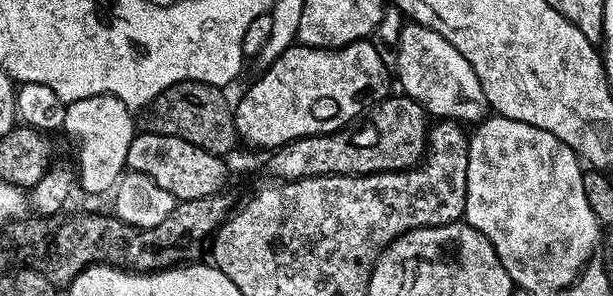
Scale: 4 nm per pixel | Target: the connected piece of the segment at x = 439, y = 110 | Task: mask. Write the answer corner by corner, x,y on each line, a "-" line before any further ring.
408,25
397,38
395,78
401,81
400,89
438,119
456,120
462,124
480,123
486,117
487,103
479,76
475,76
471,64
467,64
467,60
463,60
463,56
459,56
459,52
430,26

